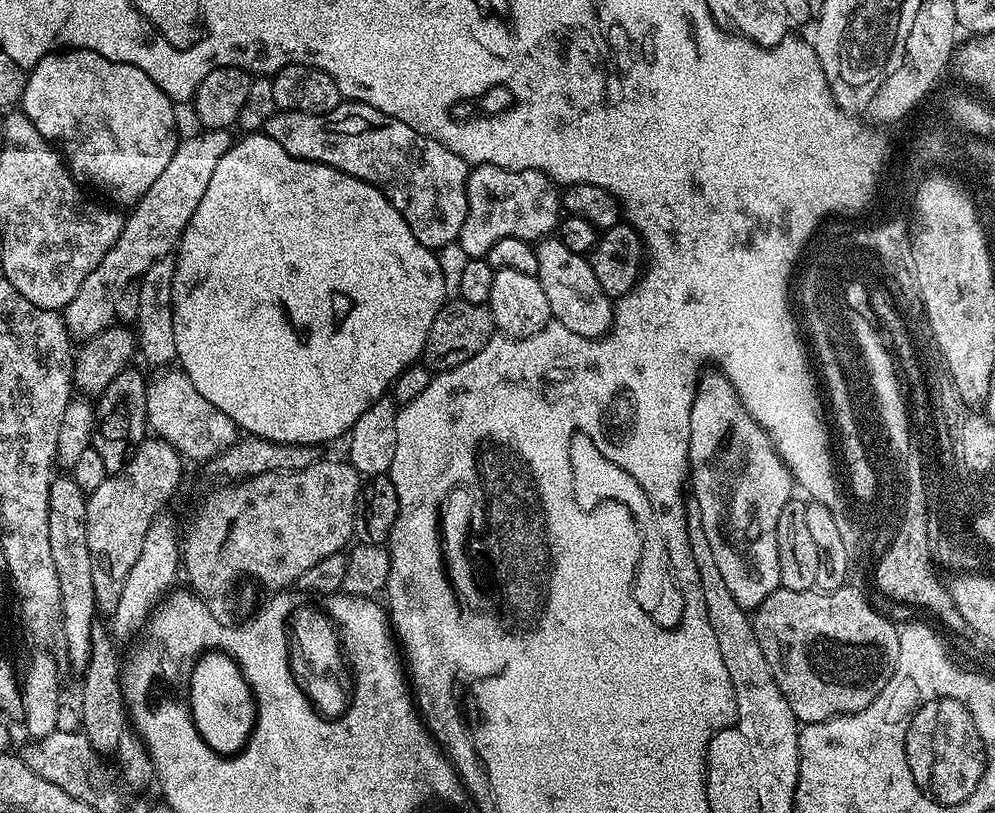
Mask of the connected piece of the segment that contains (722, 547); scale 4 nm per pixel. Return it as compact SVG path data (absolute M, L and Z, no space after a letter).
M722 374L715 375L699 377L696 397L690 410L690 434L686 438L690 492L698 502L702 527L706 529L706 542L710 542L714 563L718 566L718 574L722 574L722 582L726 582L726 590L734 594L734 602L738 602L738 606L745 610L755 610L770 593L780 587L776 518L782 512L782 506L793 499L794 481L788 473L788 467L780 463L780 455L764 429L741 406L732 383Z

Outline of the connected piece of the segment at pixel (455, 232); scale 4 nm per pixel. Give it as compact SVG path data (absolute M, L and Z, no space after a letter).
M342 102L334 110L323 114L277 110L266 121L262 132L274 138L286 154L337 168L367 184L373 184L392 203L394 210L406 218L406 226L410 226L414 238L418 238L422 246L437 250L459 241L462 222L466 222L466 182L470 166L461 153L442 146L442 142L434 142L434 138L426 138L426 134L418 134L418 130L410 130L406 122L398 122L398 118L390 118L369 104Z

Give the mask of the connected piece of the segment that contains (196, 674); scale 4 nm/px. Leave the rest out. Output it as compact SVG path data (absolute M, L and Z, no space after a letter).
M209 651L194 663L188 683L189 712L208 748L227 756L243 751L255 728L256 705L252 690L236 661L225 653Z

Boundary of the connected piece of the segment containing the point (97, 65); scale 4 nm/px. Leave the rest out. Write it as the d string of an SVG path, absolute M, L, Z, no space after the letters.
M60 50L36 61L27 78L22 101L24 115L34 122L38 134L58 145L73 176L80 178L85 172L110 199L135 205L174 158L178 143L174 101L138 66L102 58L100 52Z

